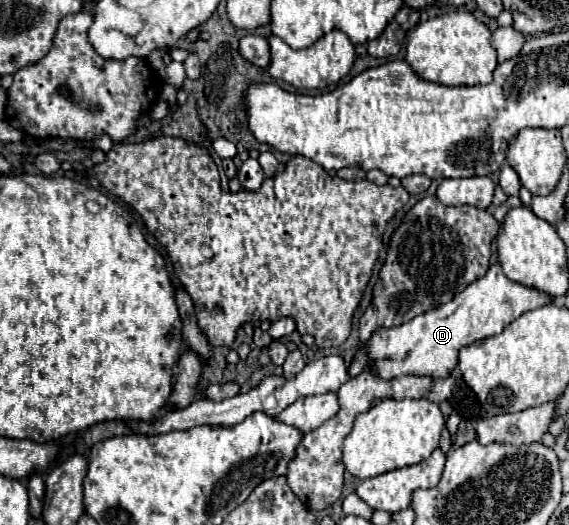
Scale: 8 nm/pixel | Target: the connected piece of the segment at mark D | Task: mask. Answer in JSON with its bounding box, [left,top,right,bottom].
[363,263,553,381]

